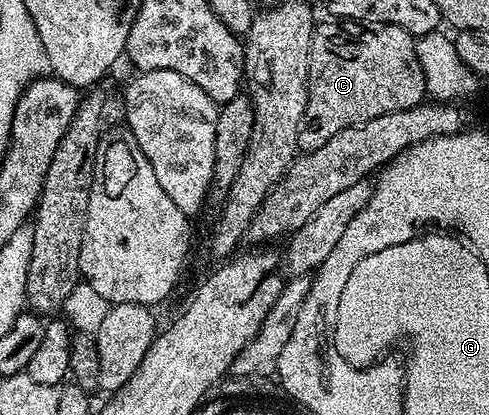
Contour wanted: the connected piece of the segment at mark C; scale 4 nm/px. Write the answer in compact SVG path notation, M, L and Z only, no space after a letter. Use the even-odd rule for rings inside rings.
M318 22L313 32L309 96L297 142L302 152L319 149L335 133L343 133L343 129L366 123L383 113L418 107L427 95L414 36L399 29L399 25L328 22Z

